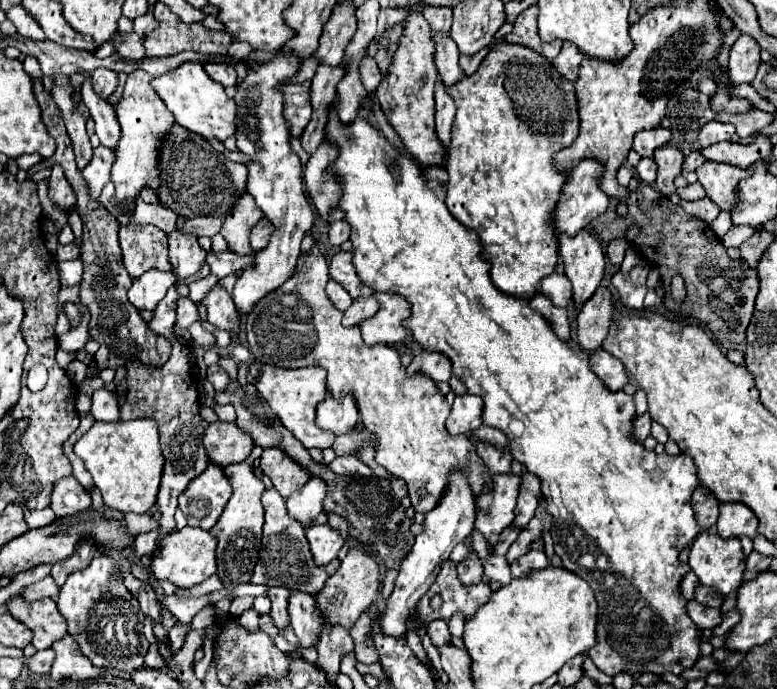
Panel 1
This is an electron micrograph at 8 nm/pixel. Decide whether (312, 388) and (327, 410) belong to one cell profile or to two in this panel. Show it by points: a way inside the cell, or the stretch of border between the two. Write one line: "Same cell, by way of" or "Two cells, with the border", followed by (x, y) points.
Two cells, with the border (329, 394), (317, 406), (315, 422), (318, 426), (318, 429), (333, 433), (334, 435), (336, 435), (337, 438)

